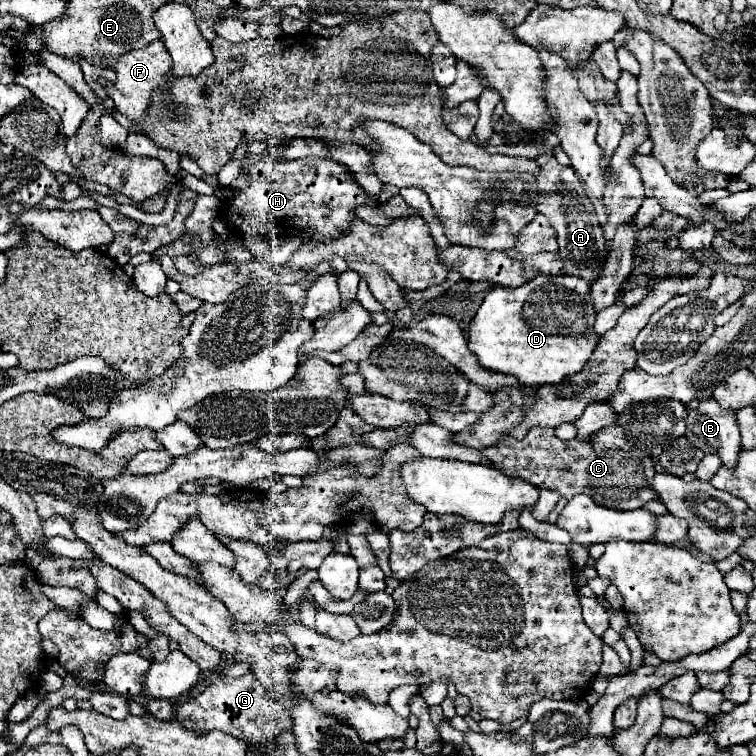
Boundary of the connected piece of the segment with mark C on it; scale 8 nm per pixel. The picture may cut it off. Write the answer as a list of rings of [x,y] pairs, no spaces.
[[[607,426],[603,430],[597,430],[587,442],[583,440],[559,440],[555,436],[553,428],[531,428],[531,432],[527,432],[527,436],[523,440],[515,440],[511,436],[503,436],[495,446],[481,450],[481,454],[499,470],[505,470],[507,474],[517,474],[525,480],[529,480],[533,486],[537,486],[539,490],[549,488],[549,490],[557,490],[563,498],[571,500],[577,494],[587,494],[589,498],[593,498],[597,504],[603,504],[607,508],[615,508],[615,510],[637,510],[643,504],[647,504],[649,500],[657,500],[657,496],[649,490],[649,480],[655,474],[655,466],[653,460],[647,452],[637,450],[627,438],[621,426]]]

